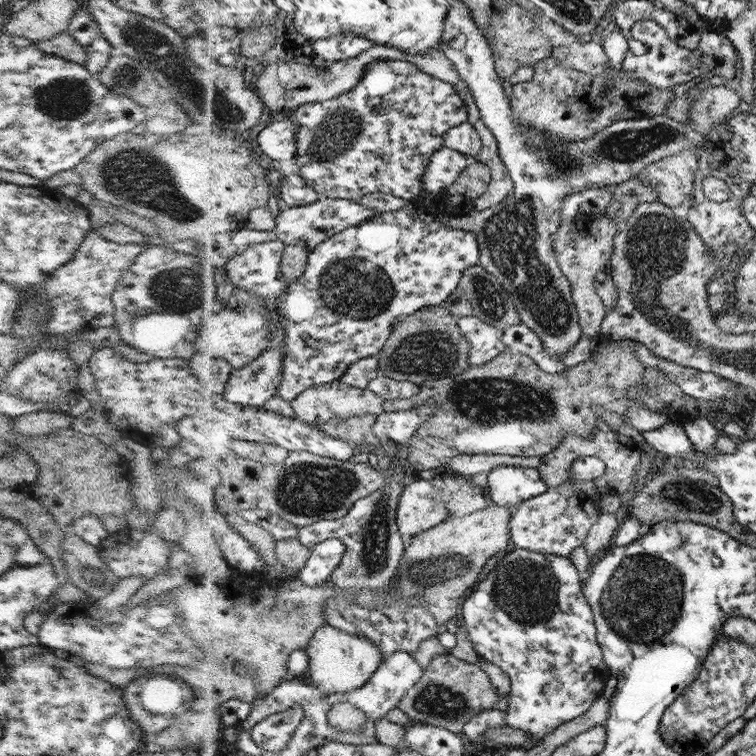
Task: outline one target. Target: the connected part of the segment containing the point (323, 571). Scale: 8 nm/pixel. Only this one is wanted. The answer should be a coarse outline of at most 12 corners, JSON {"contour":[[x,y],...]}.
{"contour":[[340,538],[312,548],[301,579],[317,587],[333,578],[347,551]]}

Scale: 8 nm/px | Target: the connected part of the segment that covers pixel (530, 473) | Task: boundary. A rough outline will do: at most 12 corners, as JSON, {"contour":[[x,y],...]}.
{"contour":[[537,468],[484,474],[490,502],[514,511],[548,488]]}

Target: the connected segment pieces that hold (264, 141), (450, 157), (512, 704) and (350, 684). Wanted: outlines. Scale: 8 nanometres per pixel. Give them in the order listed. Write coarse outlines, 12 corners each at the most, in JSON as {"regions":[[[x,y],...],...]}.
{"regions":[[[272,122],[258,144],[276,161],[292,159],[300,148],[300,124]],[[451,147],[432,155],[424,192],[445,194],[466,168],[466,156]],[[515,548],[463,600],[534,744],[611,678],[568,556]],[[326,625],[307,648],[310,682],[326,694],[368,685],[380,645]]]}

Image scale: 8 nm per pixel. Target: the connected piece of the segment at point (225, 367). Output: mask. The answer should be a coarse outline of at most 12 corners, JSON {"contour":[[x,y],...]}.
{"contour":[[196,352],[189,363],[203,386],[225,394],[235,369],[229,360]]}

